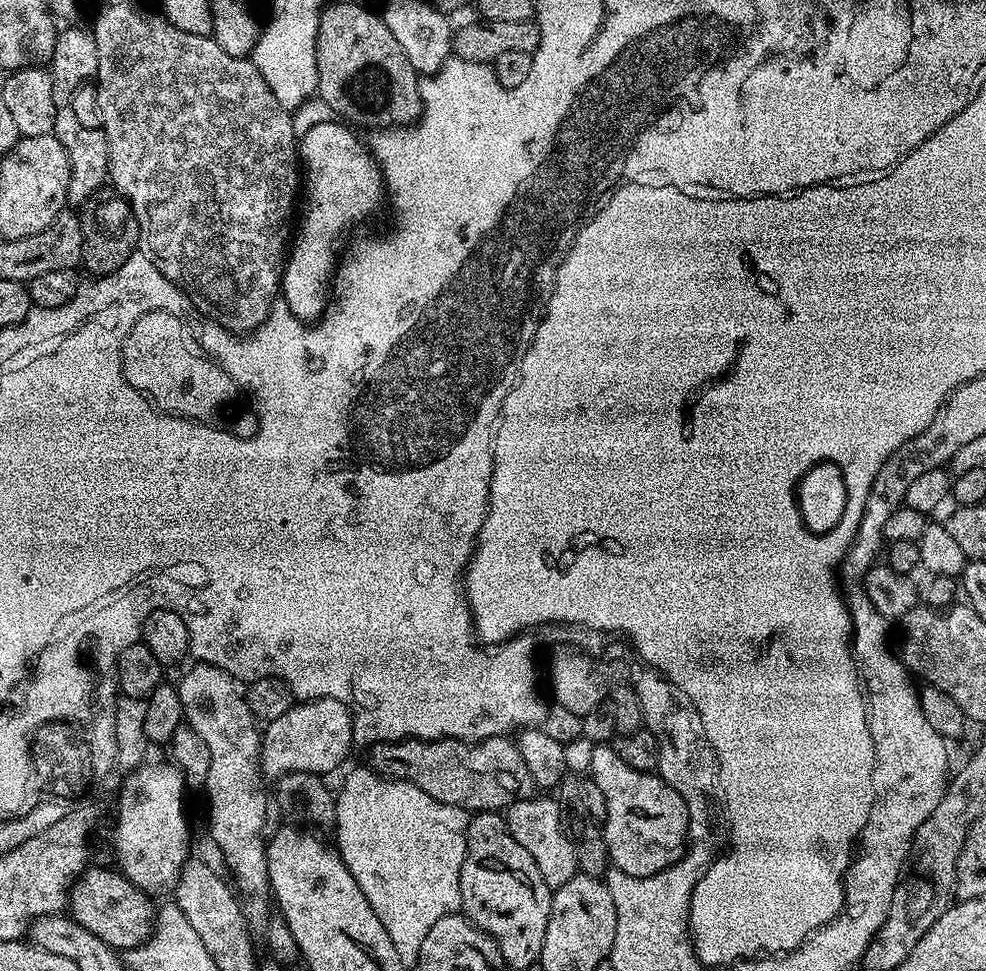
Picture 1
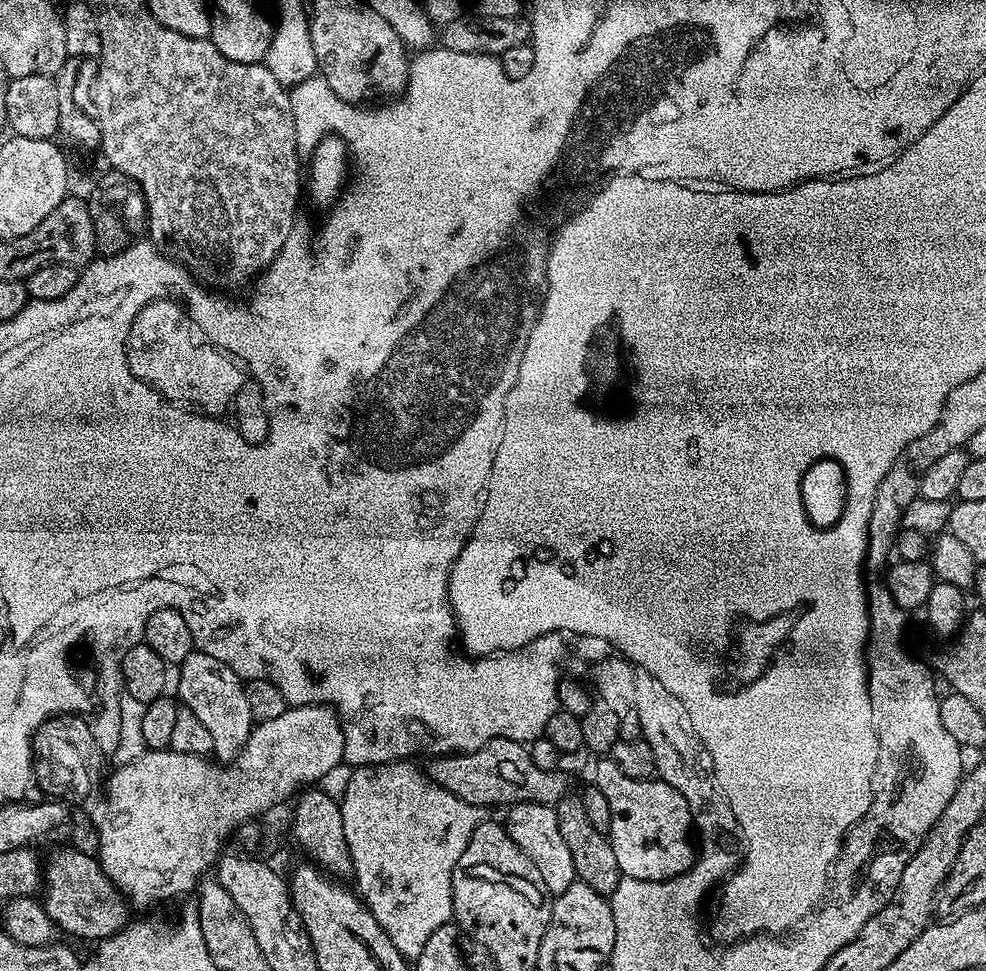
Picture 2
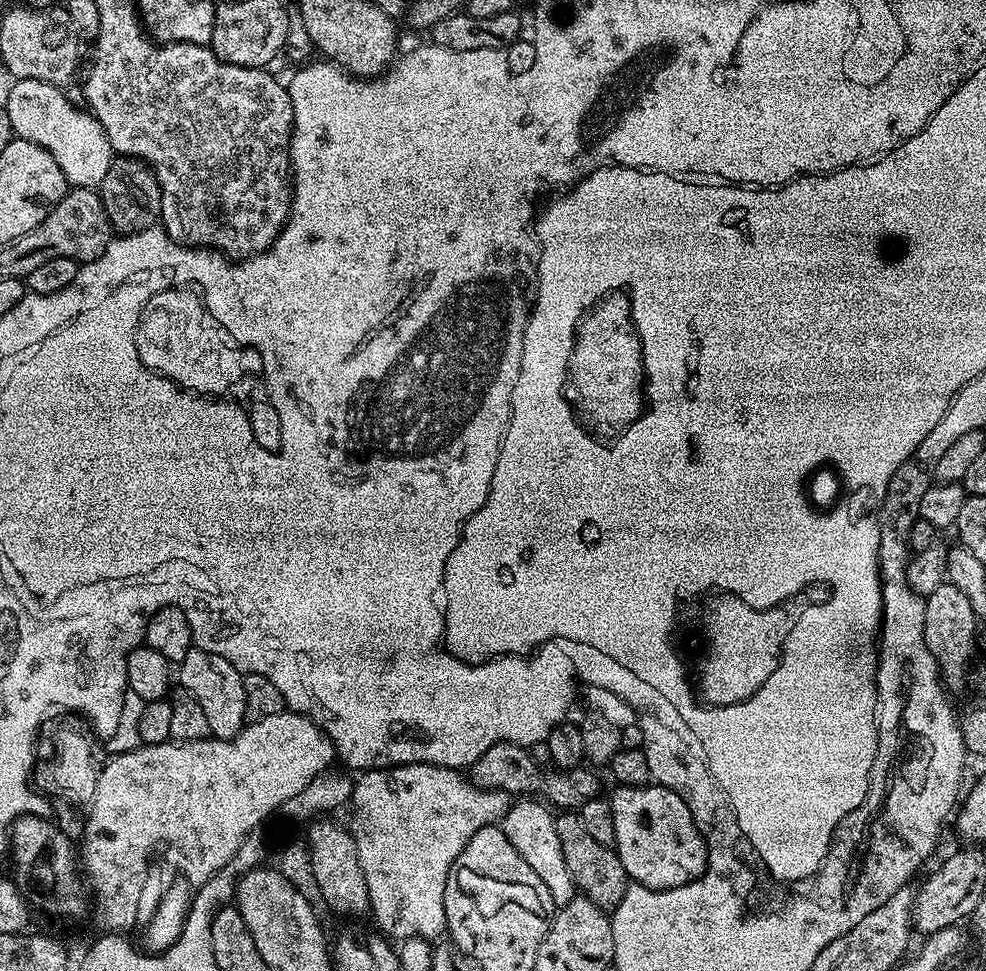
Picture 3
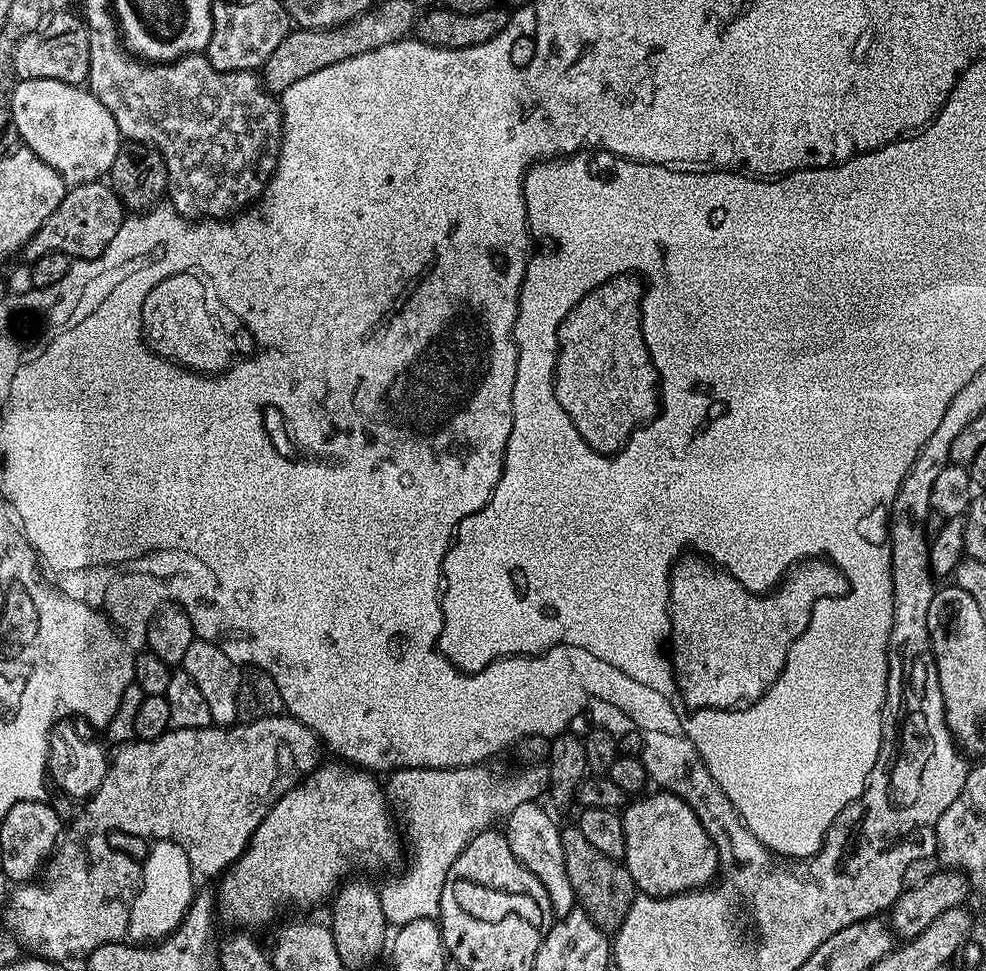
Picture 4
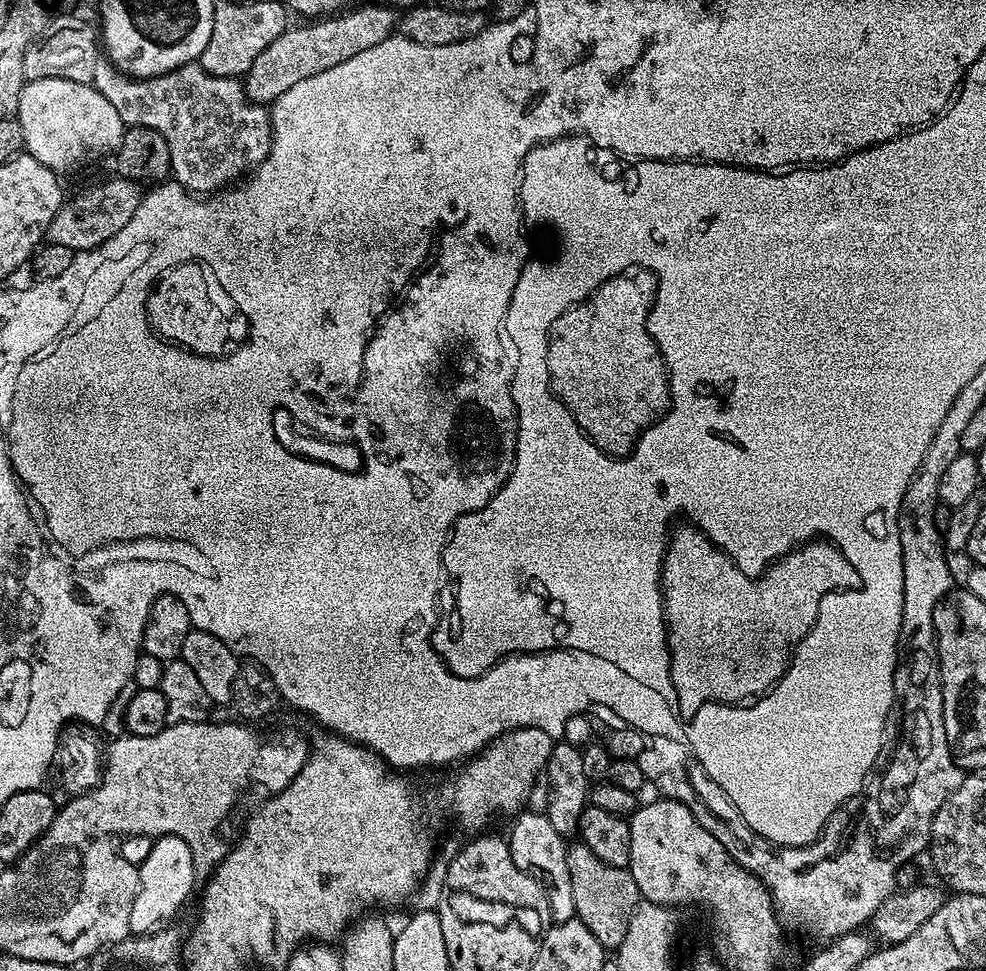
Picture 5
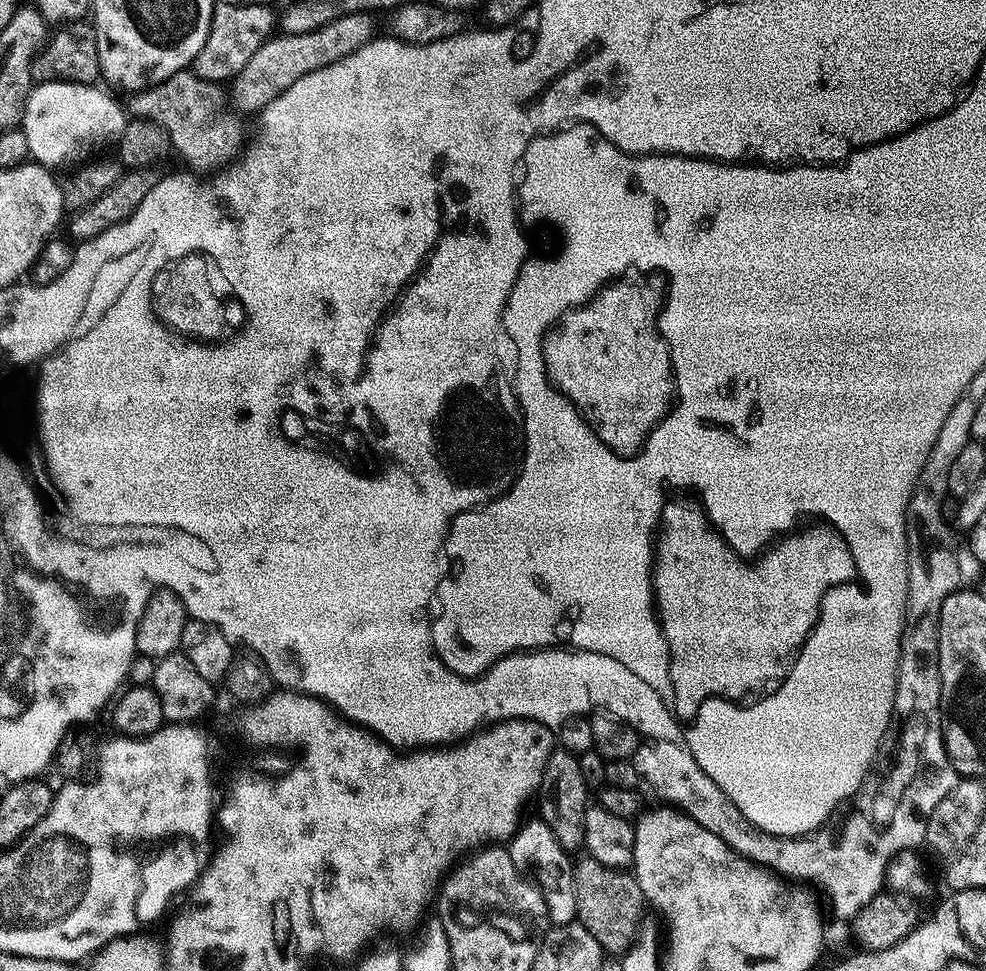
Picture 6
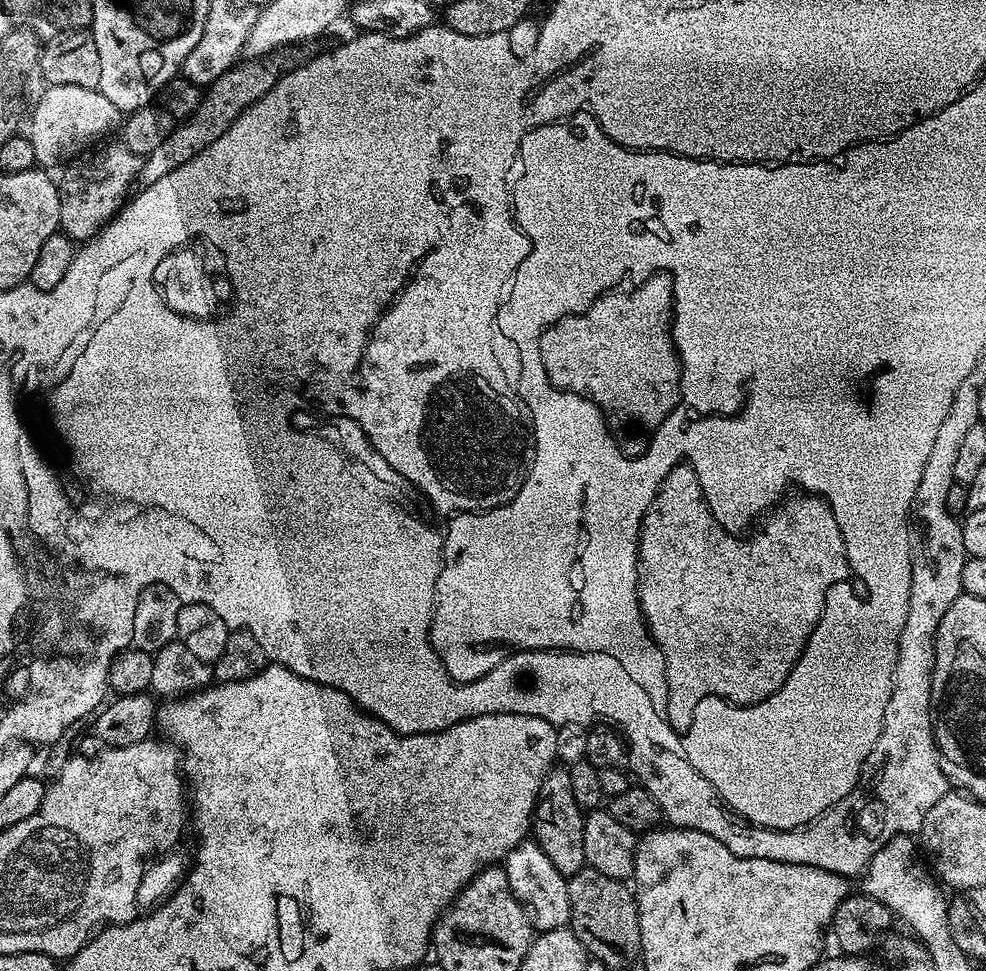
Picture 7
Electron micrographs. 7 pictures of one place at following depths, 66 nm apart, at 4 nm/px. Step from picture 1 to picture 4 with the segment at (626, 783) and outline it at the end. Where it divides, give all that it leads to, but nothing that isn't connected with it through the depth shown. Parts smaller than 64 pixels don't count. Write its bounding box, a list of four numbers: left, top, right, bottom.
[622,790,720,896]

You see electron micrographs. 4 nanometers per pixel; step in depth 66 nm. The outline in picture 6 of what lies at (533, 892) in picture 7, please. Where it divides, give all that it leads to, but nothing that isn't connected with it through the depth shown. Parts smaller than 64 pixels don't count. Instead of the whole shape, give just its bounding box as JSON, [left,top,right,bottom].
[507,818,576,925]

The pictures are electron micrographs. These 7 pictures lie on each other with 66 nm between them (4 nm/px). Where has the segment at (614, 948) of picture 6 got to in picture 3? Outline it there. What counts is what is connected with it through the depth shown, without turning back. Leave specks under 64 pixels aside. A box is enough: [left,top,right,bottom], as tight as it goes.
[556,810,630,910]

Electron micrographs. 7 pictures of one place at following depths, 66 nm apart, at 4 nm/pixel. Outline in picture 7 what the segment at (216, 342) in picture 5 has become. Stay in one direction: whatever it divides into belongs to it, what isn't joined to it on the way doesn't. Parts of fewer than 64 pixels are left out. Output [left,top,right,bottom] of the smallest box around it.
[158,232,240,324]

